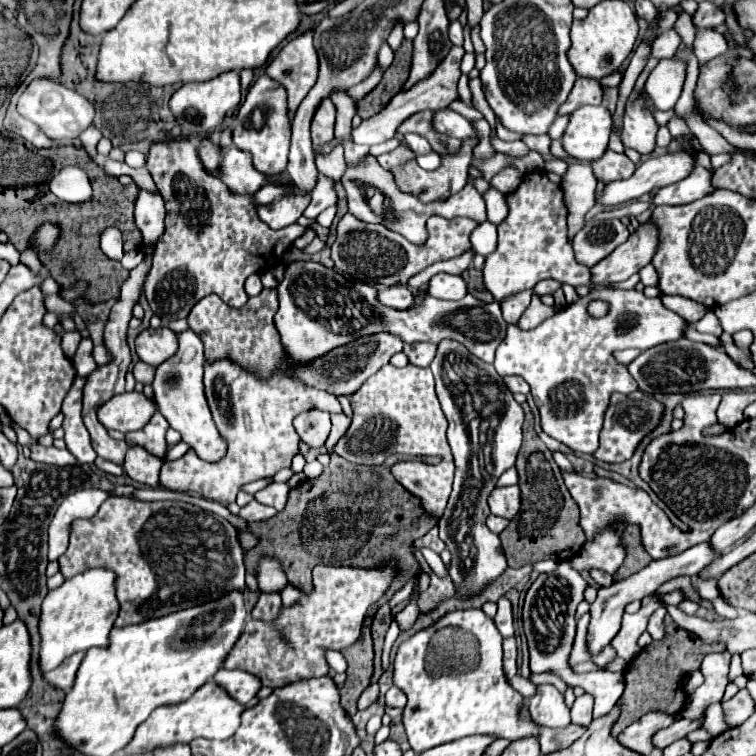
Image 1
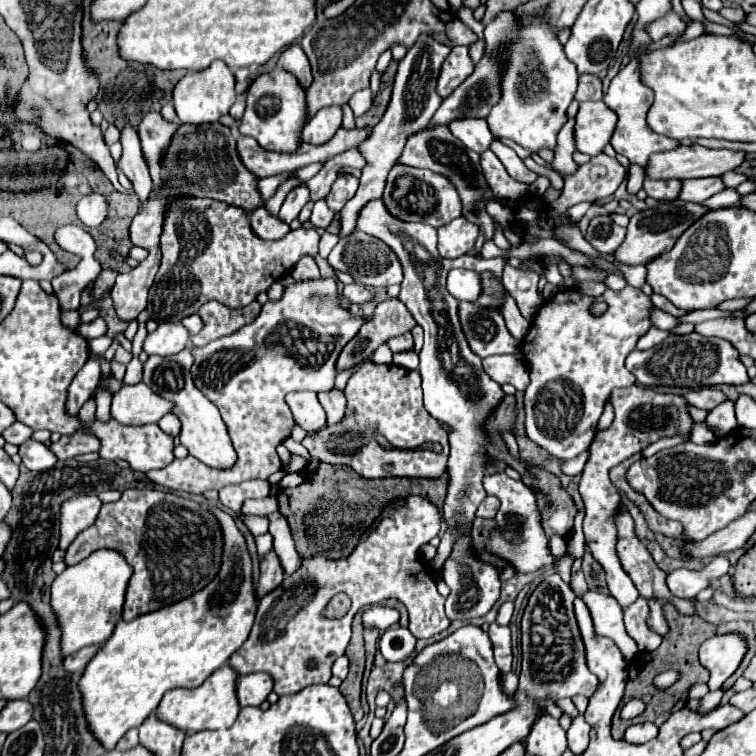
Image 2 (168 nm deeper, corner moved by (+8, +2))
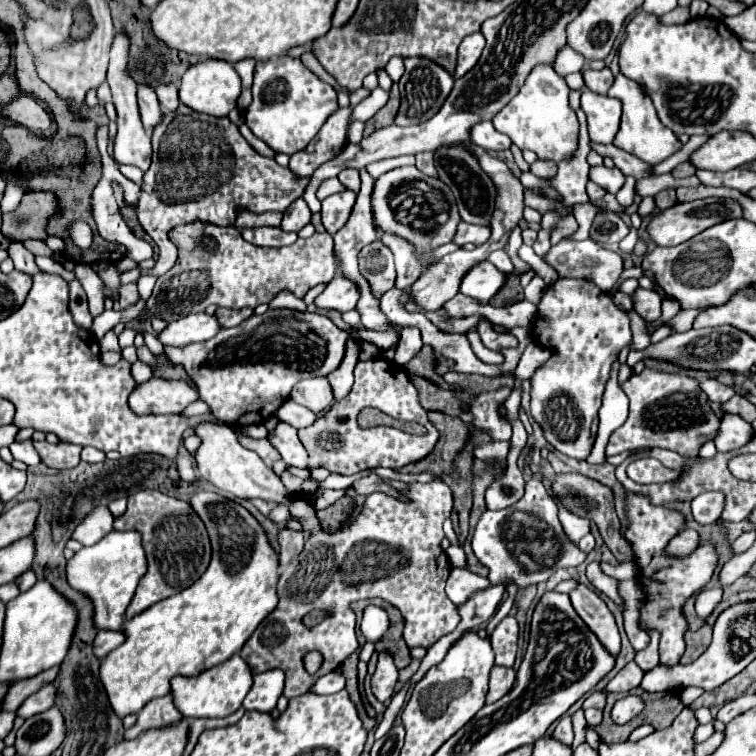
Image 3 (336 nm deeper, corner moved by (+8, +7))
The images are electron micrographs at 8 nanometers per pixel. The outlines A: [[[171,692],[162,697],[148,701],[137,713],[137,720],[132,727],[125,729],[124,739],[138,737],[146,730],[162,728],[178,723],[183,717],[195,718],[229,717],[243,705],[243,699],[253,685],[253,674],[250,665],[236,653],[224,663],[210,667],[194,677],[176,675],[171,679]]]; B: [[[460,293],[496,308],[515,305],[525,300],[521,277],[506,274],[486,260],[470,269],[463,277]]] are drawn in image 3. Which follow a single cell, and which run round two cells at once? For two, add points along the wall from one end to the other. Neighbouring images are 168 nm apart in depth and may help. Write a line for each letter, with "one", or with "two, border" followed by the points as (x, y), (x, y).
A: two, border (171, 691), (173, 705), (182, 715)
B: two, border (509, 275), (501, 288), (488, 302)

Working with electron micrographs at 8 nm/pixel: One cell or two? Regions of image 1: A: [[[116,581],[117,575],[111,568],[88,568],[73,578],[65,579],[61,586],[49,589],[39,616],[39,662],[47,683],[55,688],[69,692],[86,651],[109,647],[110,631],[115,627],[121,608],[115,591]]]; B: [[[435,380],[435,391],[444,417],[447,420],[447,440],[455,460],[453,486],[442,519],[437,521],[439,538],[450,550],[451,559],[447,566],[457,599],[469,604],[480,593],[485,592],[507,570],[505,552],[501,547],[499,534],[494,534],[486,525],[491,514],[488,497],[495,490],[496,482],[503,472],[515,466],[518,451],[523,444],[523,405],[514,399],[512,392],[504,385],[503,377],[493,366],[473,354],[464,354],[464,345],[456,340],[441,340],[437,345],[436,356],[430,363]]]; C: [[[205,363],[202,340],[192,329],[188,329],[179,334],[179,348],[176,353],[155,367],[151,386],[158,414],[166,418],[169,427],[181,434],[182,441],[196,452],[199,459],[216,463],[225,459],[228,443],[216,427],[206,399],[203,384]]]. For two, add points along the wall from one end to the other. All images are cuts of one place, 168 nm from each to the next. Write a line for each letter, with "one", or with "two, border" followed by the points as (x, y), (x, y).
A: two, border (85, 652), (82, 650), (76, 651), (45, 673)
B: one
C: one

